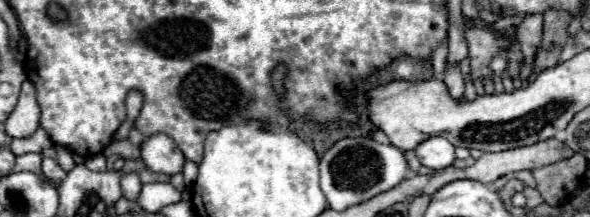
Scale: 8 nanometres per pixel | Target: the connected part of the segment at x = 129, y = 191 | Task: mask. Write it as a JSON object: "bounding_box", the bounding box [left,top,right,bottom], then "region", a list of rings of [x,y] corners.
{"bounding_box":[120,171,142,199],"region":[[[130,171],[130,173],[122,173],[122,181],[120,181],[120,185],[122,185],[122,193],[124,193],[124,197],[128,197],[128,199],[138,197],[138,193],[140,193],[140,189],[142,189],[140,177],[138,177],[134,171]]]}

